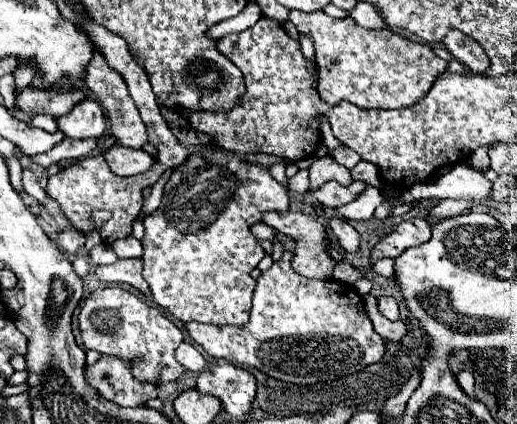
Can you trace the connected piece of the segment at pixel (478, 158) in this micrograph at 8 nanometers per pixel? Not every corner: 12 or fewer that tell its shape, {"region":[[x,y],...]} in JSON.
{"region":[[488,146],[474,150],[470,165],[479,171],[490,168]]}

